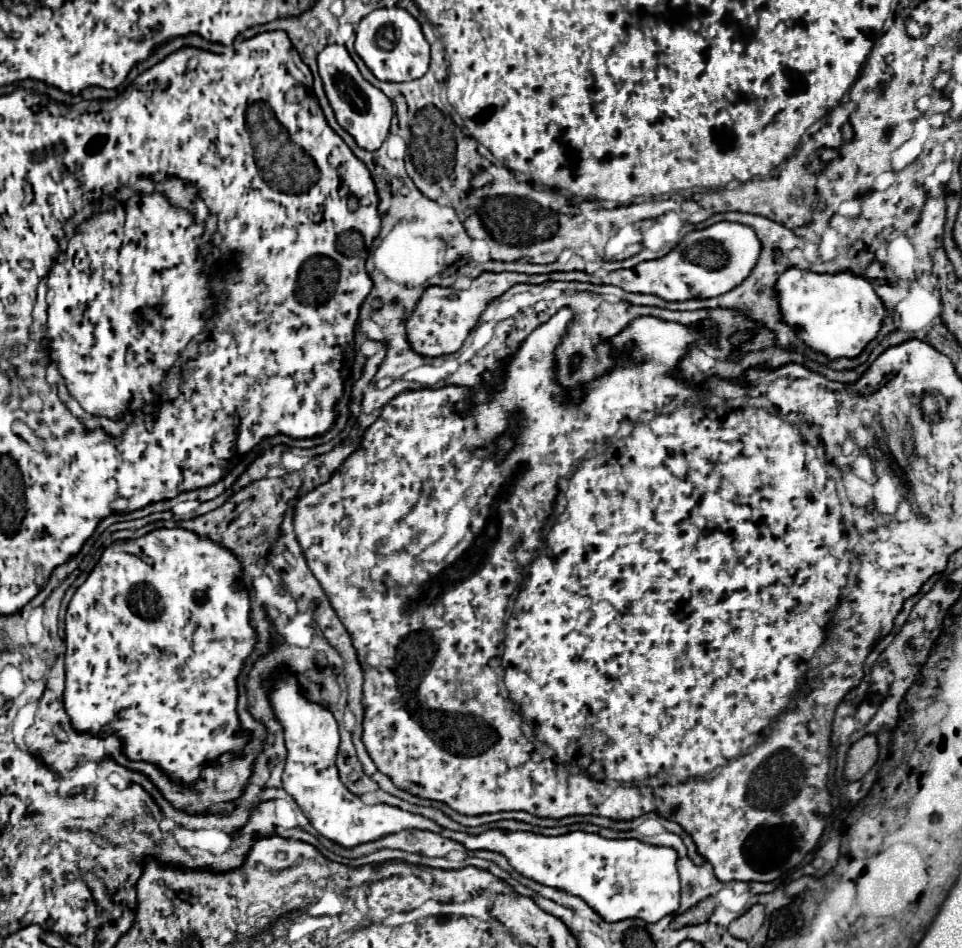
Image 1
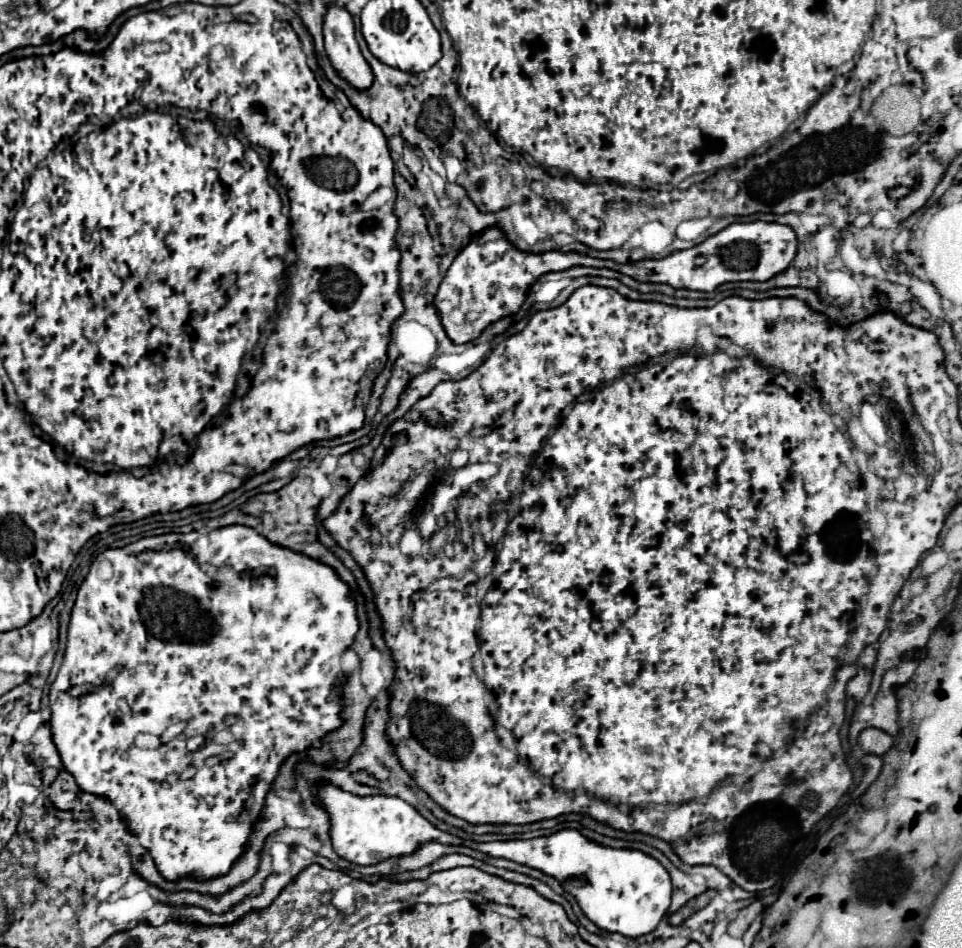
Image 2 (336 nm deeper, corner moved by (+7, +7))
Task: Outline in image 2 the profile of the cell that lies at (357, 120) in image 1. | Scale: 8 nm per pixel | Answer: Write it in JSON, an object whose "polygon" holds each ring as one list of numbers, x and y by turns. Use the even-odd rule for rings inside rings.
{"polygon":[[329,5,325,15,325,53,341,79,353,89,367,91,373,85,373,71,355,41,355,25,345,9]]}

